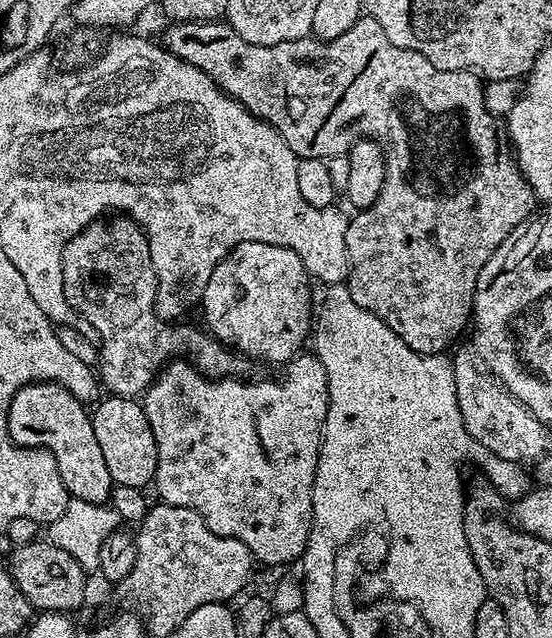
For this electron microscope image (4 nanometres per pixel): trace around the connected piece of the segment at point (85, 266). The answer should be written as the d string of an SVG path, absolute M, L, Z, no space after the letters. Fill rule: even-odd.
M111 215L106 219L96 219L86 225L69 243L63 252L63 286L65 287L65 299L73 311L79 313L79 299L75 299L75 293L81 293L83 299L115 299L115 297L127 297L127 291L131 293L131 299L145 297L145 301L137 303L149 303L149 299L155 299L159 277L155 273L155 259L151 255L151 248L147 242L147 236L136 221L132 221L126 215ZM127 281L133 283L131 289L127 289Z

